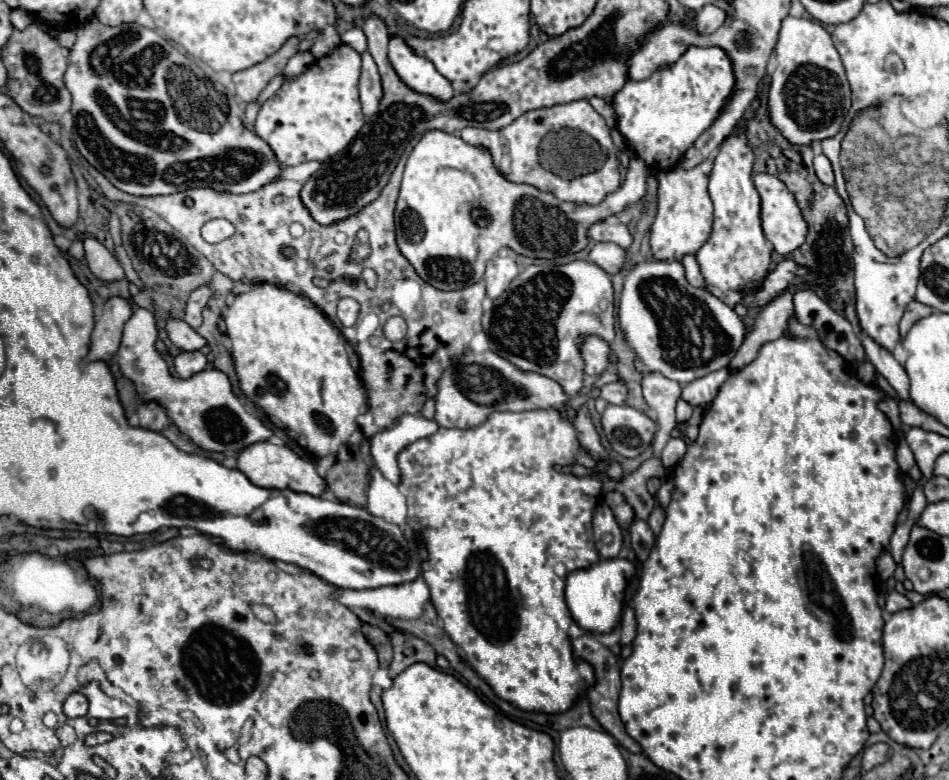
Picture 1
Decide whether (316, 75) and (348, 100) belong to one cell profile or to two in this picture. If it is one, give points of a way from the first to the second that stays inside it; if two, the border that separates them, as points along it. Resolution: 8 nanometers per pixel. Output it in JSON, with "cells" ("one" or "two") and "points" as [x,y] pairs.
{"cells":"one","points":[[329,88],[347,95]]}

